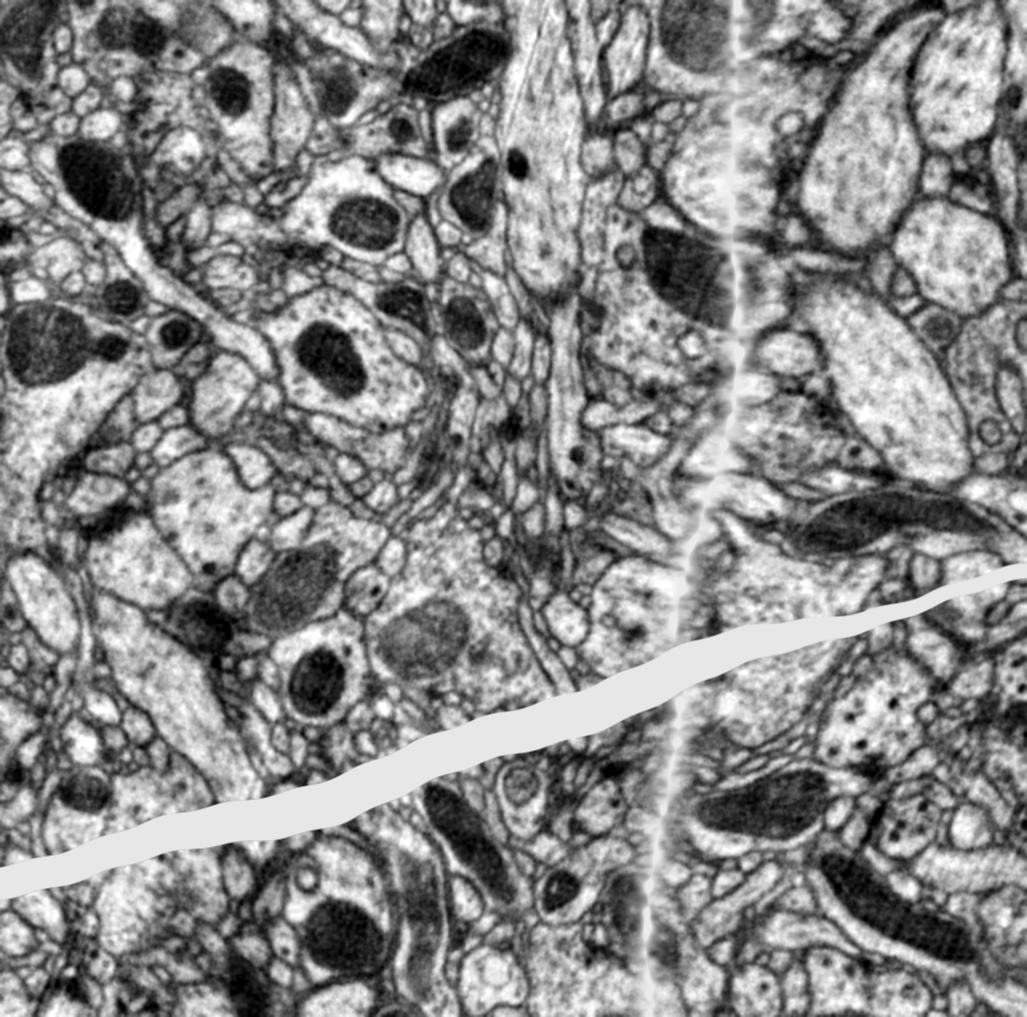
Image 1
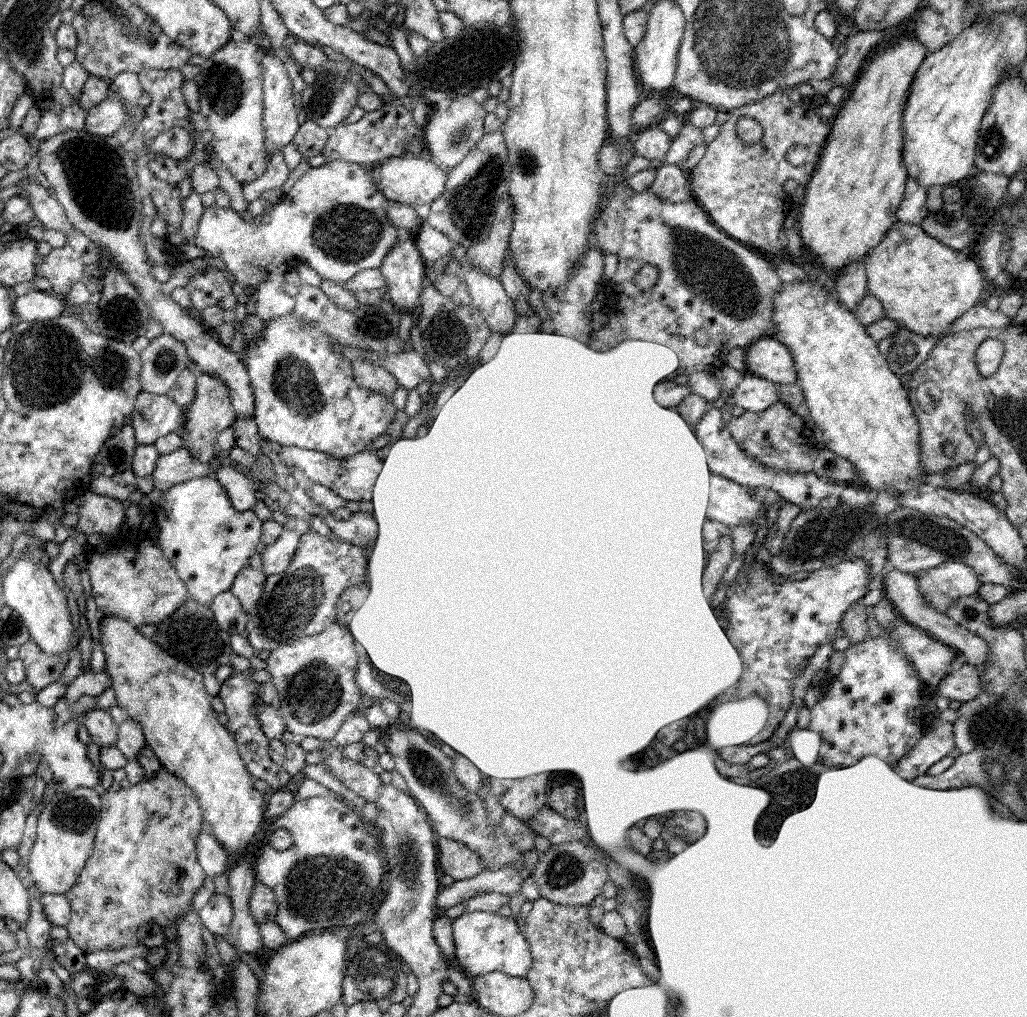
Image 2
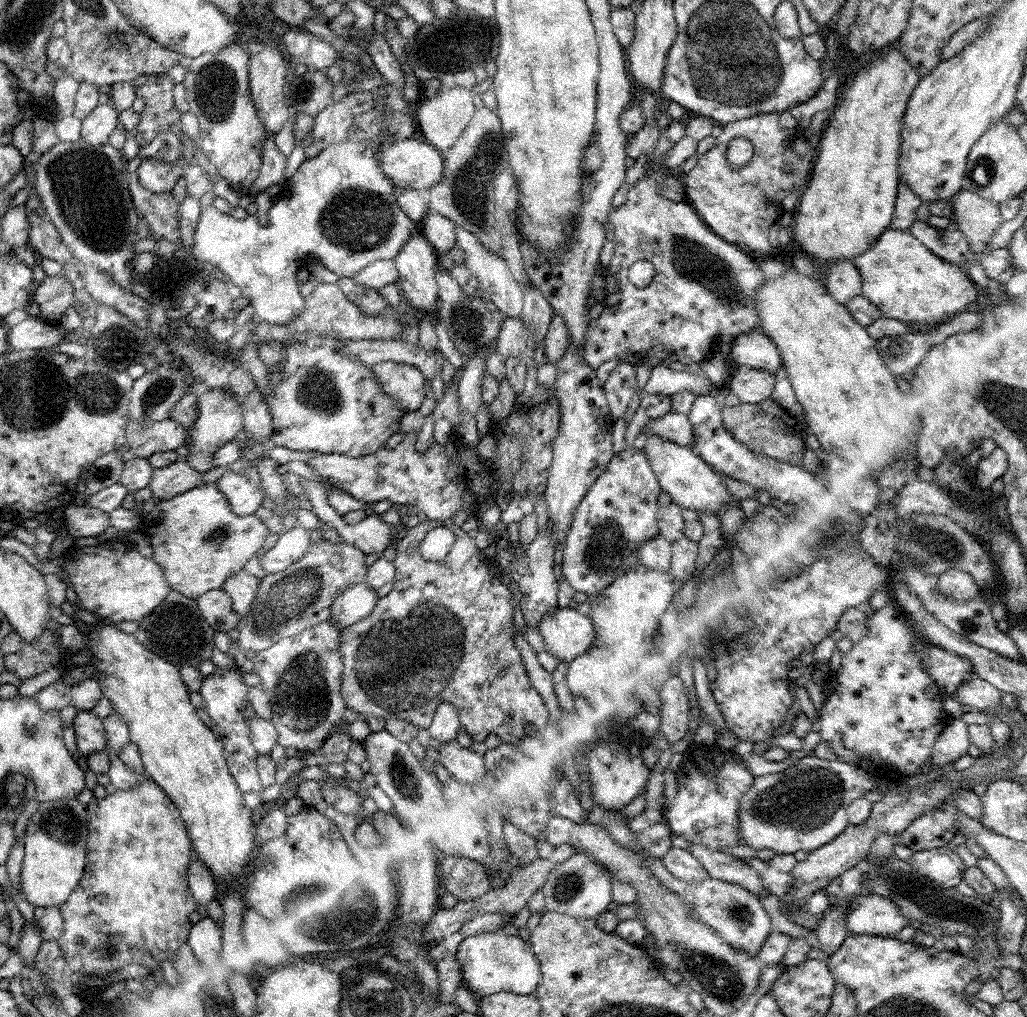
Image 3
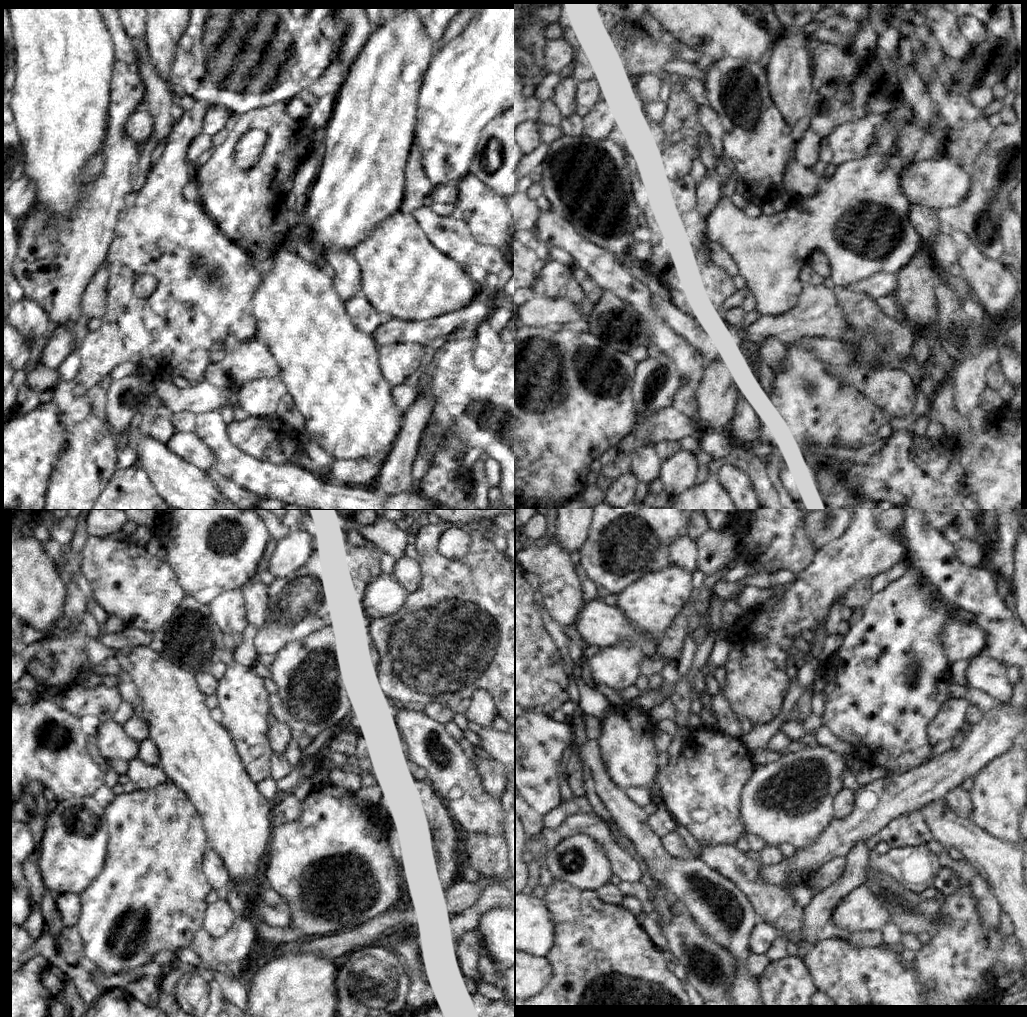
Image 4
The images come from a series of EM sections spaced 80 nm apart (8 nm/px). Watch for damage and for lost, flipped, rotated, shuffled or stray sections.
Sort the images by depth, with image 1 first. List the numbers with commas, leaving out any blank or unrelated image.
1, 2, 3, 4

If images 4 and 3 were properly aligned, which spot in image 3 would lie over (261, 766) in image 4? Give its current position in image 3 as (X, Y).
(247, 773)

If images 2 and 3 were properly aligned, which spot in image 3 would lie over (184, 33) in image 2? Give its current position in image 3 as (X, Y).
(176, 35)

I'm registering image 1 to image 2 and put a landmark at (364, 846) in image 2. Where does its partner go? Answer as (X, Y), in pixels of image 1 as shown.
(384, 892)

